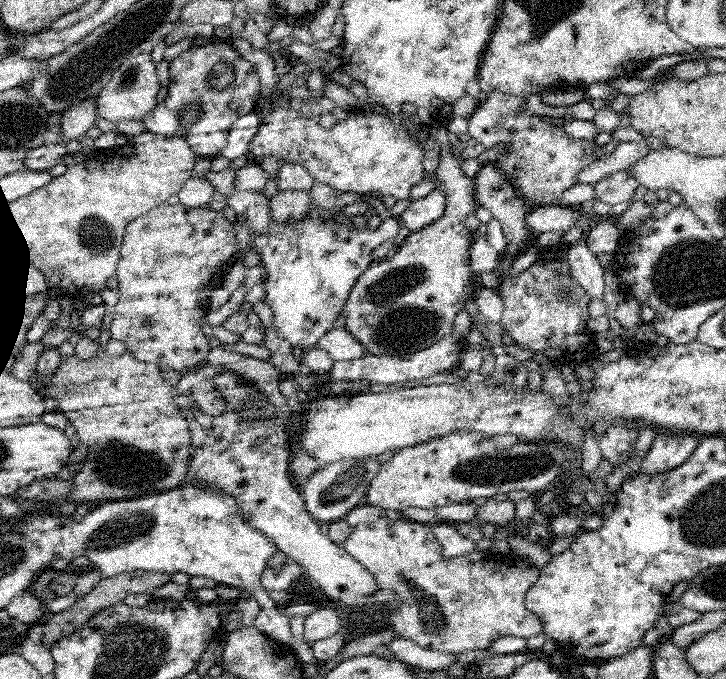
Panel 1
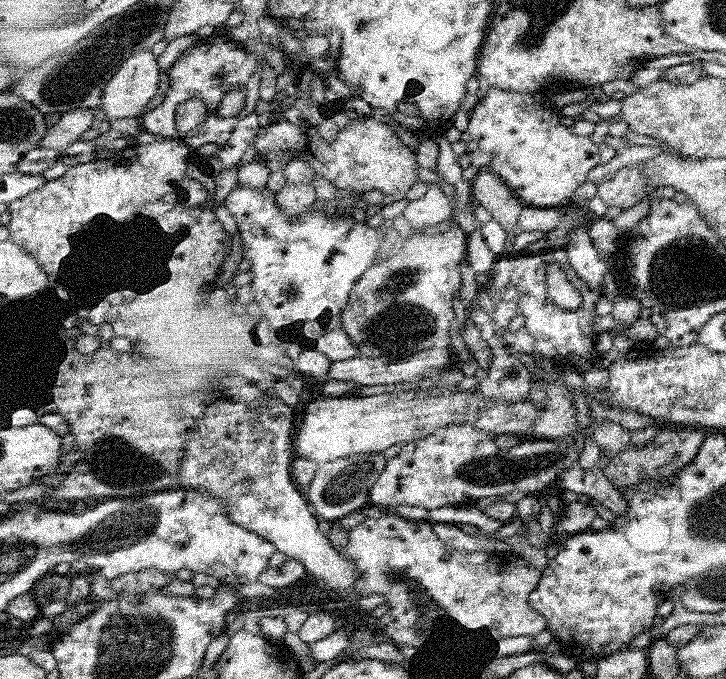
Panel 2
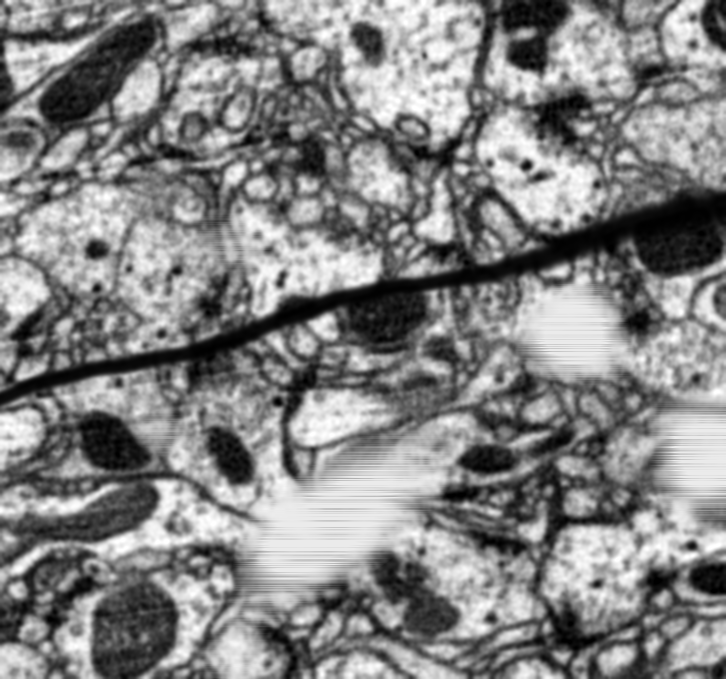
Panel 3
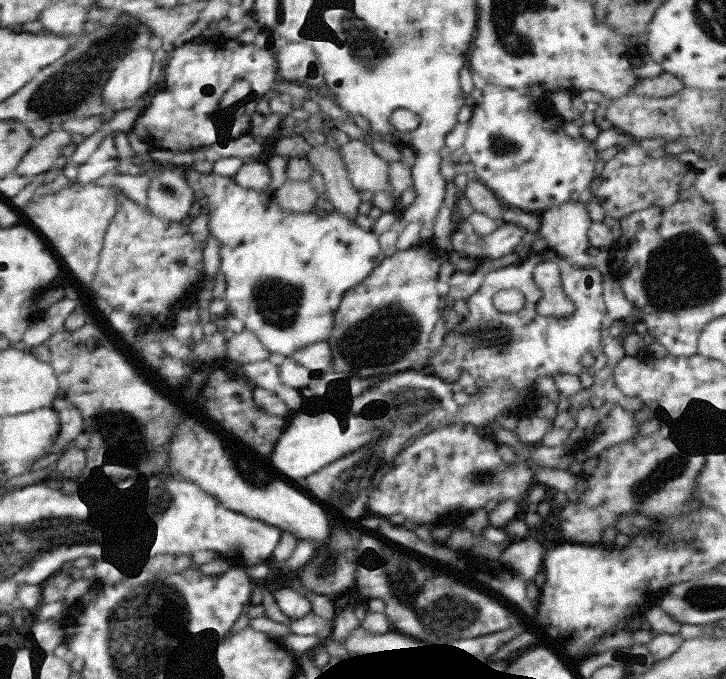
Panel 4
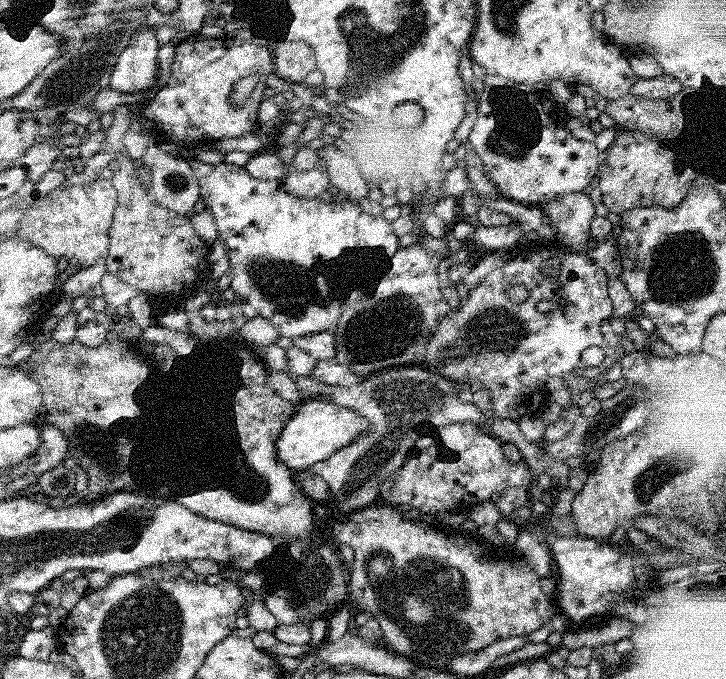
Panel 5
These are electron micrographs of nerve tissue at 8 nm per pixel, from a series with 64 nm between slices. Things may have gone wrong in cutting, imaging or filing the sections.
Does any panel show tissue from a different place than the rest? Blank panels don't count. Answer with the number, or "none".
none

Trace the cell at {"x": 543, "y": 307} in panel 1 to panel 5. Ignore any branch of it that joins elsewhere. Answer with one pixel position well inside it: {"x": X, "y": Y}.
{"x": 512, "y": 347}

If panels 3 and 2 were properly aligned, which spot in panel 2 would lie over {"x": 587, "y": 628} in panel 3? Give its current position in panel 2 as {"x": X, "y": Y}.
{"x": 590, "y": 638}

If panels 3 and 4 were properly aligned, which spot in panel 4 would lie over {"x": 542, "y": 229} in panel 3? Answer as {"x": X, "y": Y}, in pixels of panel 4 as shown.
{"x": 529, "y": 206}

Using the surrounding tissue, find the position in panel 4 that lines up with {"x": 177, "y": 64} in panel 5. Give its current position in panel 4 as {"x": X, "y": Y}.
{"x": 173, "y": 69}

